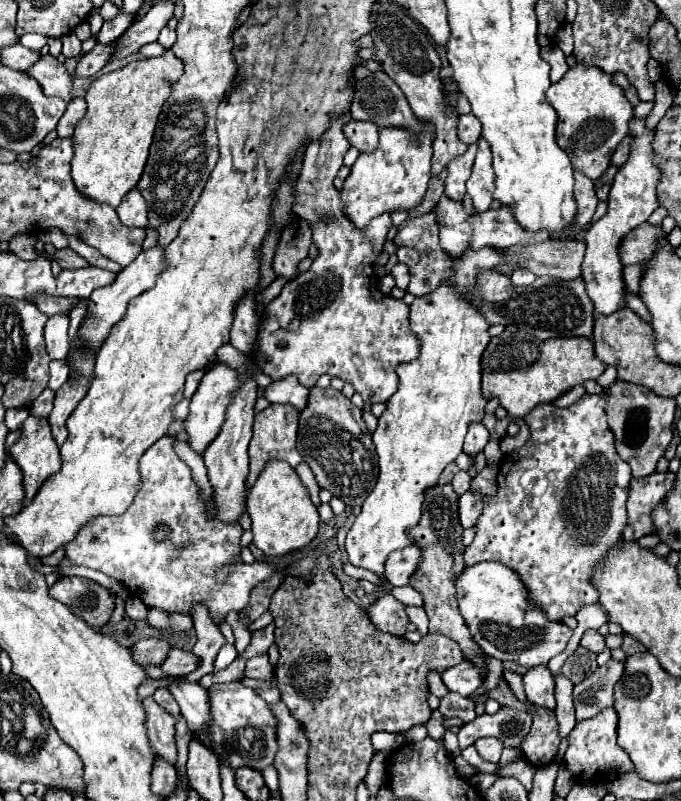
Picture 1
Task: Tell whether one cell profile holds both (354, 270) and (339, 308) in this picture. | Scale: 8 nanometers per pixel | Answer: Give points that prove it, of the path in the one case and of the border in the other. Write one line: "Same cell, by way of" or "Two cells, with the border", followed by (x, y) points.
Same cell, by way of (345, 284), (341, 307)

